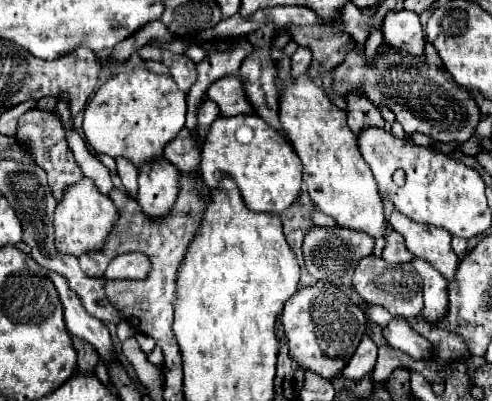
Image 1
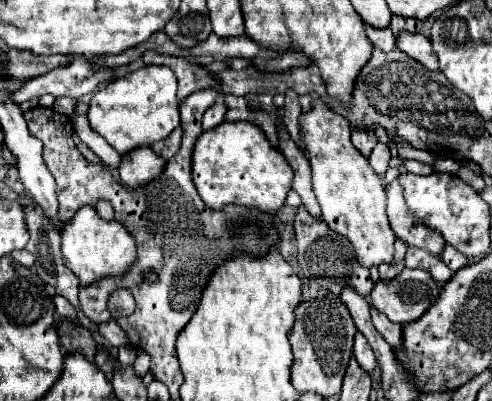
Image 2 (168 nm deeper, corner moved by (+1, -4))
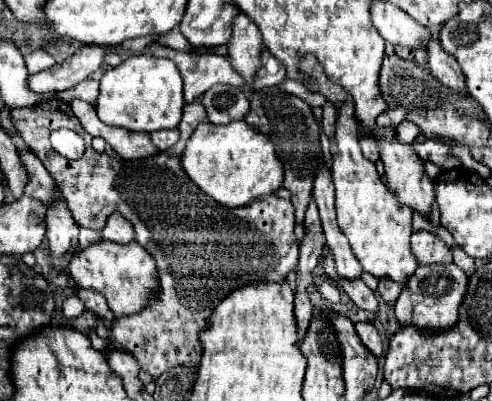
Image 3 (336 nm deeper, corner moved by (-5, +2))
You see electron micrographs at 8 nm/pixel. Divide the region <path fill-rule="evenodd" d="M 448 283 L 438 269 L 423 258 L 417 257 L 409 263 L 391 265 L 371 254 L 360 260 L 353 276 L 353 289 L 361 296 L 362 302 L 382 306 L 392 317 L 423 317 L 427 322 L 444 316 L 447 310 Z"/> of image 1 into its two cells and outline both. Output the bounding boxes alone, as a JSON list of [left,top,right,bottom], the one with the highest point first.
[[353,254,424,319],[409,257,449,322]]

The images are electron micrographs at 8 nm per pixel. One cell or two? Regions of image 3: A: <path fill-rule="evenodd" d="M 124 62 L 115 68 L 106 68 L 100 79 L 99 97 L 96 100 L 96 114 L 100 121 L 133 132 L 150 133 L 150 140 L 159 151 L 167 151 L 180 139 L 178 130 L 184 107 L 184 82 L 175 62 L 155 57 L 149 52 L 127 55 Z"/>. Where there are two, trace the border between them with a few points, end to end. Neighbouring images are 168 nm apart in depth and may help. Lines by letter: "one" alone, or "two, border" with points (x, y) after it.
A: two, border (177, 128), (156, 129), (150, 133)

